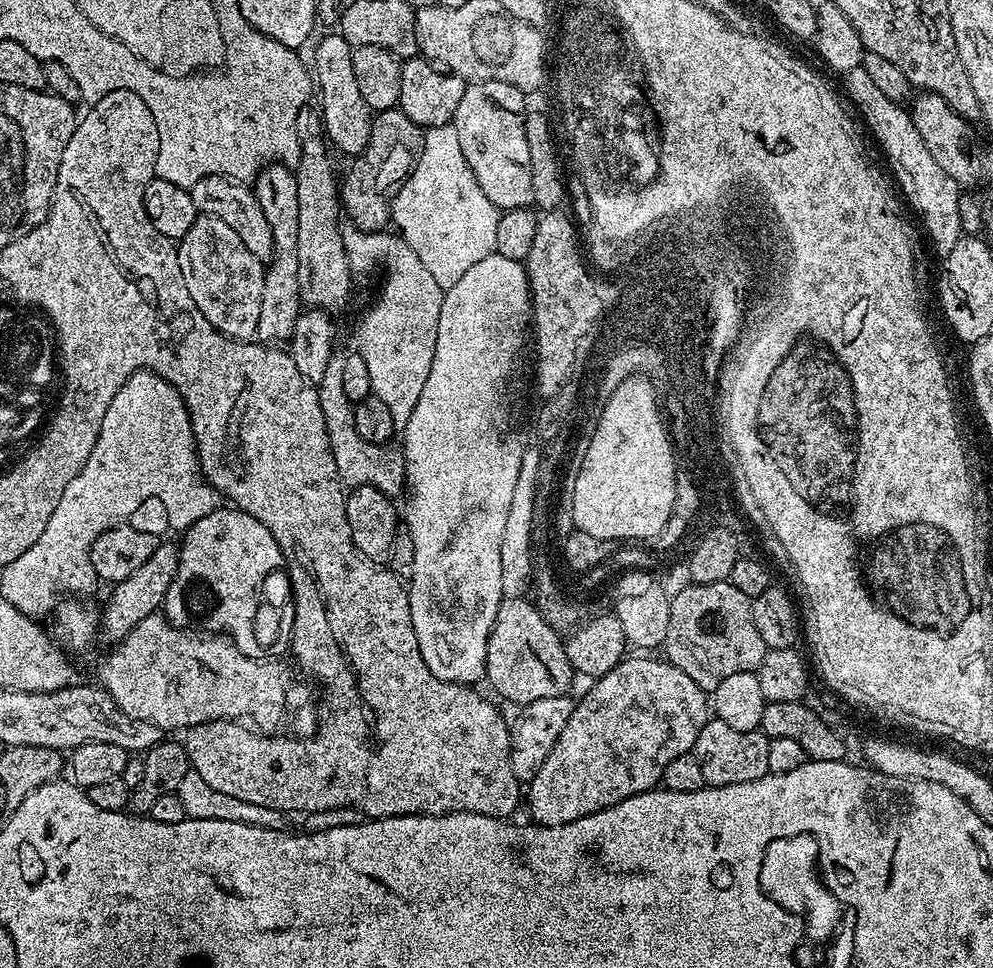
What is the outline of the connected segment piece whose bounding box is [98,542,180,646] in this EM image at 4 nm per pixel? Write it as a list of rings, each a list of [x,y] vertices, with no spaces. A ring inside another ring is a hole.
[[[157,543],[154,554],[130,574],[130,578],[122,578],[117,584],[111,585],[112,593],[104,604],[104,612],[98,616],[98,632],[101,637],[109,640],[109,645],[115,646],[124,640],[138,626],[138,622],[145,620],[147,616],[157,615],[164,607],[166,590],[170,590],[170,582],[174,582],[174,574],[178,570],[178,558],[180,549],[175,543]]]

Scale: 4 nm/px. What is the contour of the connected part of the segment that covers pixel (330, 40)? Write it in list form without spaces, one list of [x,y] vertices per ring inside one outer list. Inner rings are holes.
[[[339,34],[324,36],[316,44],[316,68],[314,64],[314,84],[318,89],[318,107],[324,118],[324,135],[331,147],[345,152],[348,158],[355,158],[362,150],[366,150],[366,142],[370,142],[372,129],[372,109],[366,106],[362,94],[358,90],[358,78],[354,74],[354,58],[352,45]]]

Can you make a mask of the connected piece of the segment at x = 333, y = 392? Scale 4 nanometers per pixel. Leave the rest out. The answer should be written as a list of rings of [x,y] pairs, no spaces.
[[[333,355],[326,366],[326,374],[322,374],[318,391],[322,402],[322,418],[326,418],[326,434],[330,438],[330,450],[334,454],[334,462],[338,466],[341,481],[349,489],[362,486],[374,486],[379,492],[396,498],[406,488],[404,475],[404,457],[399,447],[392,448],[388,444],[366,442],[362,434],[354,426],[354,401],[346,398],[346,389],[342,383],[342,362],[344,356]]]

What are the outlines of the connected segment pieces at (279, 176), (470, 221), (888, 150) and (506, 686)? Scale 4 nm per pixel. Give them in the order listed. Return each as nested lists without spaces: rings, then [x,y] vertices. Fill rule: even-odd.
[[[269,164],[256,175],[254,191],[266,222],[270,222],[272,238],[272,254],[264,269],[262,310],[258,314],[256,336],[264,342],[284,342],[291,337],[302,311],[298,286],[298,182],[295,171],[287,164]]]
[[[455,123],[443,124],[427,129],[424,134],[424,149],[412,167],[412,173],[404,181],[398,194],[392,200],[391,223],[396,224],[395,231],[422,258],[422,266],[430,270],[434,282],[447,290],[471,270],[482,258],[486,258],[496,250],[494,234],[498,234],[498,218],[500,212],[492,205],[490,198],[482,194],[470,166],[466,162],[466,154],[462,154],[462,145],[458,142],[458,130]]]
[[[861,66],[855,70],[849,71],[844,77],[844,88],[848,91],[848,96],[852,99],[854,107],[860,111],[859,119],[864,119],[863,127],[872,131],[874,139],[880,143],[882,151],[888,155],[888,160],[897,168],[900,173],[897,174],[896,180],[894,176],[894,184],[898,189],[899,195],[920,215],[920,220],[924,223],[924,228],[928,231],[928,236],[932,239],[932,244],[936,247],[937,257],[943,258],[950,254],[950,250],[954,250],[954,246],[958,246],[958,242],[962,238],[960,230],[960,219],[958,218],[958,202],[962,195],[961,185],[954,182],[954,178],[950,178],[950,174],[946,174],[946,170],[942,170],[942,166],[938,166],[938,162],[934,162],[934,158],[930,158],[930,150],[926,150],[926,146],[922,142],[922,138],[918,134],[918,130],[914,126],[911,115],[907,111],[902,112],[902,108],[890,98],[886,98],[878,87],[874,86],[868,74]]]
[[[510,596],[498,606],[498,618],[494,618],[492,633],[488,639],[486,650],[486,680],[492,683],[492,688],[504,700],[509,700],[515,706],[523,706],[530,702],[538,702],[538,698],[547,696],[563,696],[572,684],[574,669],[566,658],[565,641],[561,633],[555,632],[542,618],[531,599]]]

